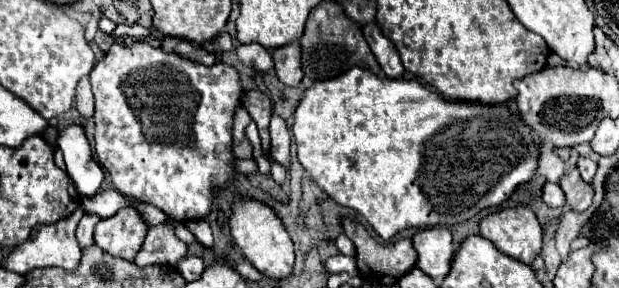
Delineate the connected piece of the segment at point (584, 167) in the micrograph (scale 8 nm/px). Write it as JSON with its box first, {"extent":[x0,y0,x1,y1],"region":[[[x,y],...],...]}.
{"extent":[577,158,597,182],"region":[[[579,158],[577,160],[577,170],[581,174],[581,178],[585,178],[585,182],[591,182],[597,170],[597,162],[591,158]]]}

